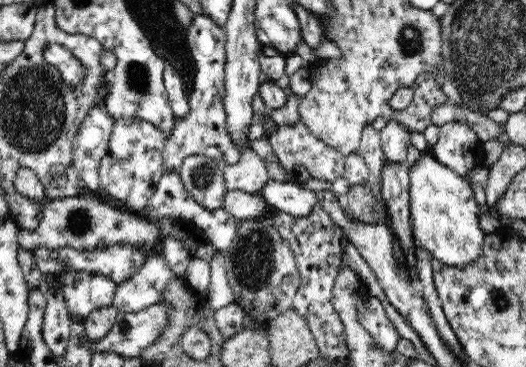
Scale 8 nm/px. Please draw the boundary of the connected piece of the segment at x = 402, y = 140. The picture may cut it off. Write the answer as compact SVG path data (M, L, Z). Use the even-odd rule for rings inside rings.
M389 118L385 126L380 130L380 144L386 160L391 162L403 162L407 158L407 150L411 143L413 132L402 122Z

